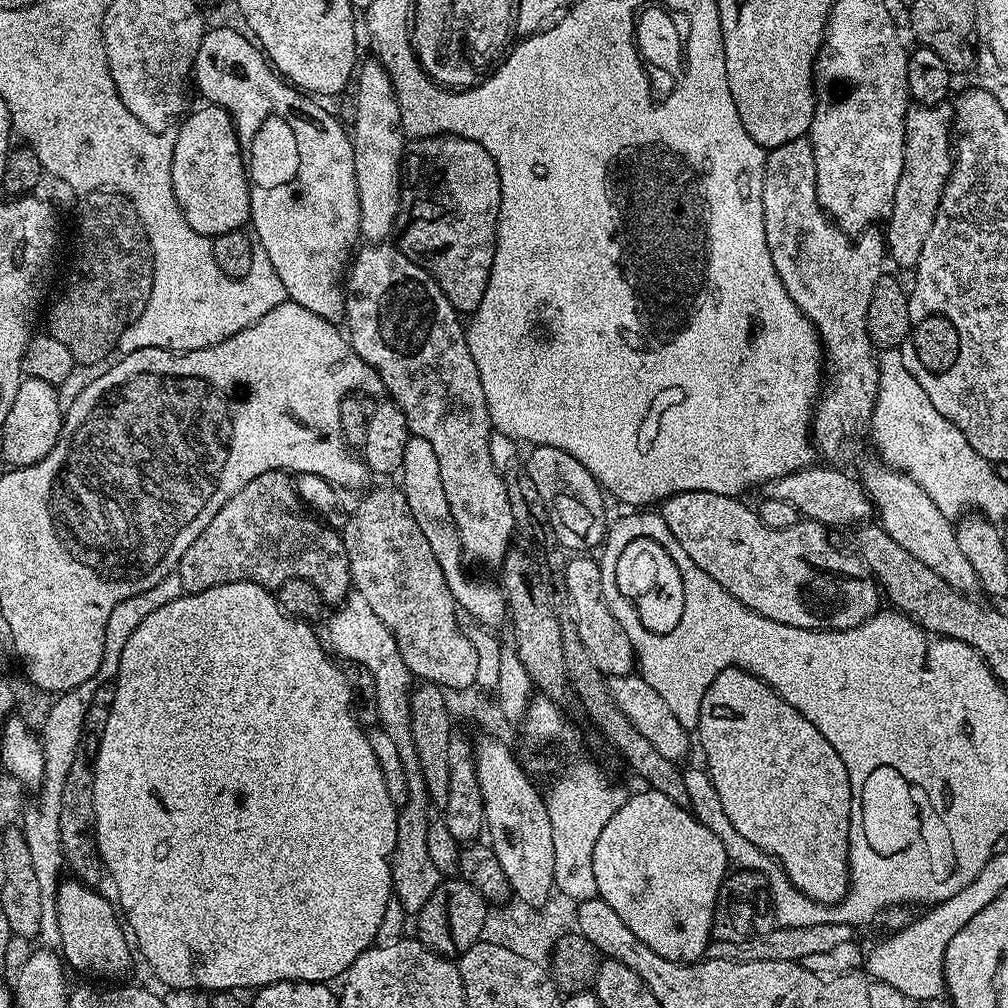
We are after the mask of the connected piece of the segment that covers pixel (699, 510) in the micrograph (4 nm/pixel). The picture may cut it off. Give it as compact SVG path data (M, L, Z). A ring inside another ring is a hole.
M683 492L671 496L659 505L659 515L664 517L670 534L678 540L682 550L690 556L694 566L706 570L714 582L721 584L738 602L742 602L759 616L779 624L799 628L815 628L841 632L862 626L876 615L882 604L882 592L876 577L859 555L843 552L828 537L829 529L816 520L801 519L786 530L770 530L762 522L755 507L747 508L743 499L709 492Z

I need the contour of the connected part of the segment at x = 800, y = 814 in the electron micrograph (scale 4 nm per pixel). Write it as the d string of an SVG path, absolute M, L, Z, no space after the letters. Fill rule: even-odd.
M727 668L710 682L706 694L702 698L700 707L700 718L698 729L700 728L700 748L704 751L706 771L711 776L714 789L718 792L718 799L722 802L722 807L726 812L726 818L730 820L730 826L746 838L746 842L754 842L758 850L762 850L765 856L772 857L779 867L783 868L788 875L790 883L795 884L801 892L805 892L811 900L819 900L826 904L838 904L844 899L848 892L848 843L850 842L850 814L852 813L852 791L850 790L850 778L846 774L846 766L842 758L838 758L838 750L822 738L822 734L801 714L794 710L779 694L763 680L753 676L751 672L746 672L742 668Z

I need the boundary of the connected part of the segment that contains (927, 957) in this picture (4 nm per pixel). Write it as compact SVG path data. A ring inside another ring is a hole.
M908 927L895 931L888 940L880 943L866 958L866 970L875 980L880 980L892 989L902 993L908 999L917 1002L939 999L945 993L944 986L944 956L950 936L938 936L938 932L908 932Z

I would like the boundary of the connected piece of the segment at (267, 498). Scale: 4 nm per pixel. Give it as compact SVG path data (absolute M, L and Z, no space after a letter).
M289 473L258 474L210 518L210 526L182 554L178 571L184 591L191 594L230 582L254 582L275 590L290 578L302 578L318 590L325 605L339 606L353 591L350 562L343 535L323 523L300 499Z

